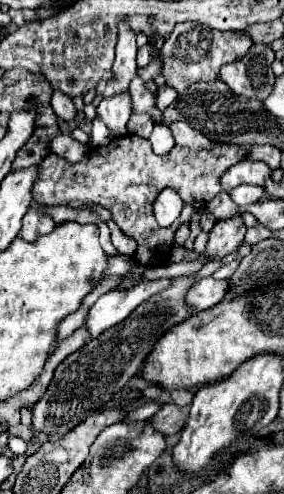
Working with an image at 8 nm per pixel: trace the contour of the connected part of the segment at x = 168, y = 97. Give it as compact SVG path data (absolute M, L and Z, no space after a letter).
M166 85L160 86L156 93L156 105L160 111L164 111L164 109L178 97L178 95L174 95L174 93L170 91L170 87L166 87Z

